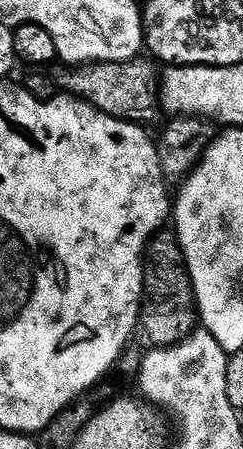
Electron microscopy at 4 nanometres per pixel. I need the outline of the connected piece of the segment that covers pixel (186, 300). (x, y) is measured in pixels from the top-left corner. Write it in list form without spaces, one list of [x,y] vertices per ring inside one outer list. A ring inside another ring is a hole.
[[[163,228],[150,240],[145,257],[166,258],[163,262],[145,263],[142,272],[142,309],[140,311],[141,329],[146,329],[150,337],[150,346],[174,346],[193,334],[200,322],[200,315],[194,301],[194,285],[186,267],[186,258],[182,255],[180,240],[173,229]]]

